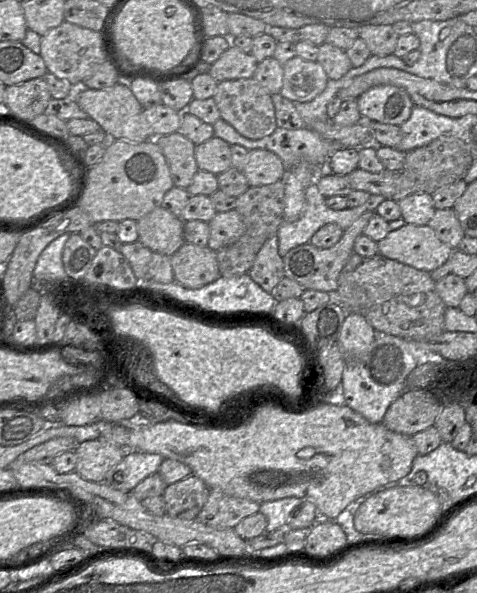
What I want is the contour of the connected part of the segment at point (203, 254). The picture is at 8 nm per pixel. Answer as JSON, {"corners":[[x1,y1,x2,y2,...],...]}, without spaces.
{"corners":[[184,243,170,257,174,281,189,290,200,289,221,277,216,252]]}

